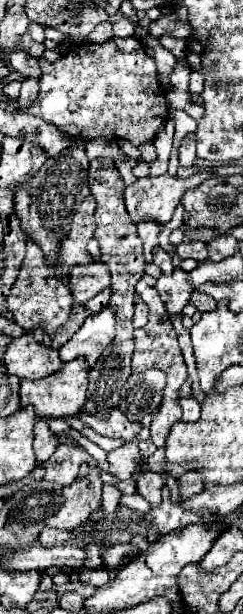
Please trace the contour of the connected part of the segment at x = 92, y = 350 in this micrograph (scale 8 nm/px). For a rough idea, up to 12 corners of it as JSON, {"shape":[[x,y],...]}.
{"shape":[[115,311],[89,315],[59,349],[61,361],[89,365],[115,339]]}

